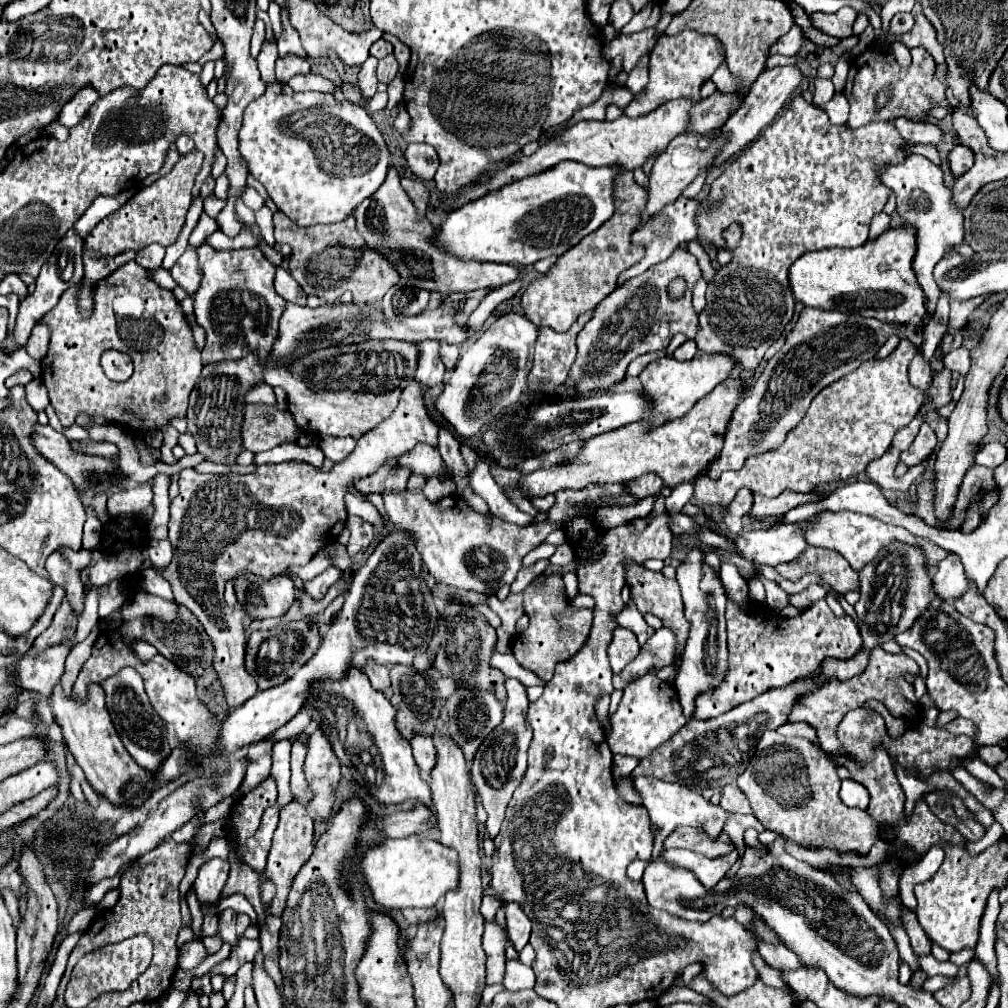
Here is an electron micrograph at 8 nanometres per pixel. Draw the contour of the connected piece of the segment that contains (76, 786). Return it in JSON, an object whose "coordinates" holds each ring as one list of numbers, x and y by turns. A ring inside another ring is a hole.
{"coordinates":[[61,743,64,745,66,752,66,764,71,781,71,794,73,794,73,798,75,798,77,802,87,802,85,796,83,796,83,792,81,792,81,782,85,779,84,772,77,764,71,752,69,752,69,749,65,746,65,743]]}

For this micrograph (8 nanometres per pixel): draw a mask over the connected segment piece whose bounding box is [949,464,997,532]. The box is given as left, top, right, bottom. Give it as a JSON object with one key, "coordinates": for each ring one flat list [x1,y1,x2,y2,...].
{"coordinates":[[973,466,961,484,957,504,953,508,953,518,949,522,951,530,961,530,961,532,973,532,979,524,981,518,989,512,993,502,987,502,987,492,997,490,995,480,993,480,993,470,983,468,983,466]]}

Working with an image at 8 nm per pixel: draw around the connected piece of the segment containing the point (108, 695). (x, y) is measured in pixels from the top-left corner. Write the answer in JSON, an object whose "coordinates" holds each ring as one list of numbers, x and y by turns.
{"coordinates":[[121,668,117,674,101,682,101,688,105,690,105,704,111,714,111,720,117,728,117,734,121,742,125,744,127,752,133,756,133,760,149,770,151,774,157,774,161,768,161,762,171,754,169,736,165,722,161,722,159,714,149,704,149,698,143,688,143,680,137,674,135,668]]}

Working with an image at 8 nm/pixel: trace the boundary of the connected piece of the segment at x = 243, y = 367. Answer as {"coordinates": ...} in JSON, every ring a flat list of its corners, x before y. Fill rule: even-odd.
{"coordinates":[[255,354,239,362,223,362,221,366,209,366,209,374,201,372,199,380,189,398,187,422,189,432,197,442,197,450,211,462,235,464,235,456,241,452,241,410,245,404,245,394,255,382,261,382,261,364],[217,366,217,368,215,368]]}

